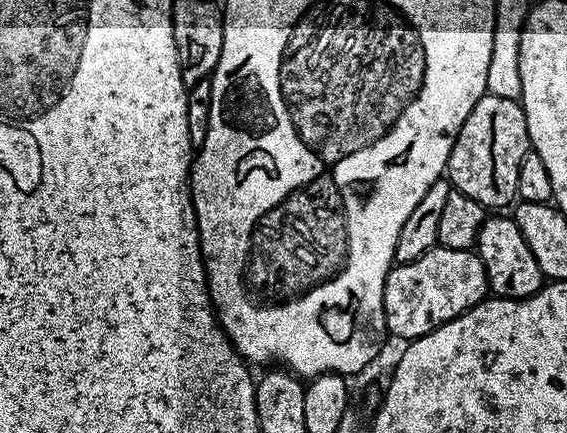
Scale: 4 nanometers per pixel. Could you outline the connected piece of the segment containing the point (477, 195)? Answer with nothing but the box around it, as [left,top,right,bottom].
[445,92,531,211]

